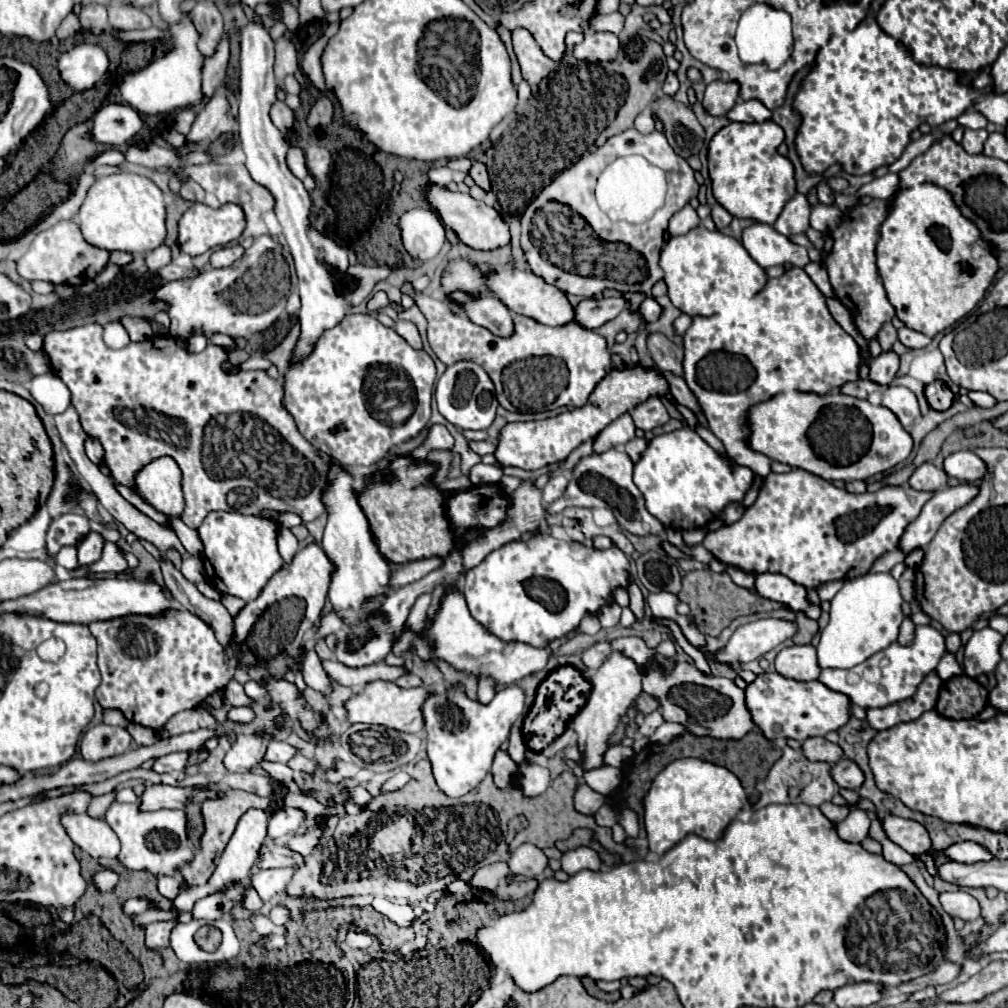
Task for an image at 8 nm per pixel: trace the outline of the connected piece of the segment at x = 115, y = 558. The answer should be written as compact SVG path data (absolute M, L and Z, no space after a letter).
M104 542L104 552L102 552L102 558L98 562L94 562L90 566L92 572L96 574L106 574L106 572L122 572L126 570L126 560L122 558L118 546L114 542Z

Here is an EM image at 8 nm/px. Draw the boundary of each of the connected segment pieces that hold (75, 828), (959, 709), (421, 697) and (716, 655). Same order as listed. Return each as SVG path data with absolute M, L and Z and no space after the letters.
M66 814L62 824L74 844L78 844L94 860L118 856L118 836L114 836L114 830L104 820L90 818L88 814Z
M954 676L940 688L936 710L946 718L976 718L988 706L988 690L970 676Z
M370 682L366 684L366 688L352 696L346 702L346 710L348 710L348 720L350 724L354 722L366 722L366 724L382 724L388 728L396 728L402 732L420 732L424 728L424 716L422 716L422 704L426 702L426 698L430 696L430 692L424 686L418 688L400 688L394 682Z
M774 618L756 620L756 622L740 626L732 634L732 638L726 642L726 646L722 646L720 650L704 652L704 658L708 662L718 662L724 666L746 664L770 652L774 646L794 636L794 632L796 632L794 622L774 620Z

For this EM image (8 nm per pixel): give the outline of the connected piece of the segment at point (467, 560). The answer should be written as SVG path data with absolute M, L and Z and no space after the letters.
M524 480L522 486L510 496L510 508L506 512L508 516L504 518L504 522L500 522L498 526L490 528L488 532L480 534L476 540L468 542L462 551L462 561L464 568L470 569L478 566L484 558L488 555L488 552L492 552L500 546L510 542L510 540L524 540L526 536L534 534L538 530L538 524L540 524L540 518L544 514L544 506L542 506L542 492L538 488L534 488L534 484L530 480Z

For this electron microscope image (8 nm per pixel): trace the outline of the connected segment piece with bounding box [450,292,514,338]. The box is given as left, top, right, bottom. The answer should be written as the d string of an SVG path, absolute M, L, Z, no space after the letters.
M454 292L450 296L452 300L458 300L464 306L464 314L478 326L488 328L496 336L512 336L514 332L514 322L512 322L512 312L506 308L502 300L496 296L480 296L472 298L466 296L464 292Z

